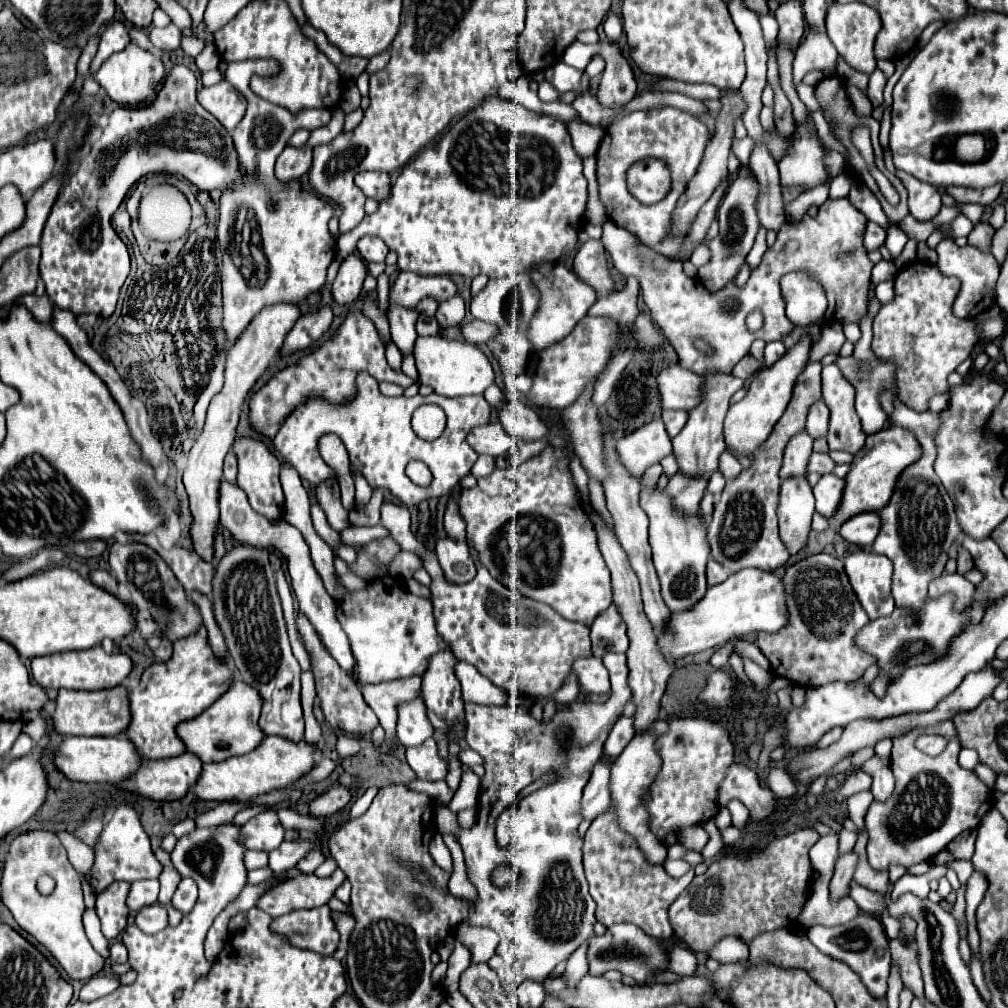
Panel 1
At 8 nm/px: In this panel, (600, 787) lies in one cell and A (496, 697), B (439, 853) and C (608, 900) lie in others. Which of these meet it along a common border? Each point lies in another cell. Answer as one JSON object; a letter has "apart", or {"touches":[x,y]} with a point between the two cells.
{"A":"apart","B":"apart","C":{"touches":[602,813]}}

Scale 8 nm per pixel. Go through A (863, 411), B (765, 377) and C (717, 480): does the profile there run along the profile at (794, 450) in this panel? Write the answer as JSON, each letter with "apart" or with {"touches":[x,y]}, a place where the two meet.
{"A":"apart","B":"apart","C":"apart"}

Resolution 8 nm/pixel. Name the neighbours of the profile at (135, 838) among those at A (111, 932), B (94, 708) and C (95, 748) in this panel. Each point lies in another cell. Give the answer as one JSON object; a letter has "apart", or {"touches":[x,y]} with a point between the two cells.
{"A":{"touches":[113,882]},"B":"apart","C":"apart"}

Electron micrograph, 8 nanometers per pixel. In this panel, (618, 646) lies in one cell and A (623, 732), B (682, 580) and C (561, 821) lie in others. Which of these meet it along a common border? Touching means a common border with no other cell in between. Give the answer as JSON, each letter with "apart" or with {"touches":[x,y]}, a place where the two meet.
{"A":"apart","B":"apart","C":{"touches":[613,652]}}

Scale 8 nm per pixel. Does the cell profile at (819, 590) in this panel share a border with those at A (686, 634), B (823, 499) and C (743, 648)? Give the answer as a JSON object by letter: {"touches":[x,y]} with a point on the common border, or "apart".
{"A":{"touches":[787,612]},"B":"apart","C":{"touches":[762,653]}}

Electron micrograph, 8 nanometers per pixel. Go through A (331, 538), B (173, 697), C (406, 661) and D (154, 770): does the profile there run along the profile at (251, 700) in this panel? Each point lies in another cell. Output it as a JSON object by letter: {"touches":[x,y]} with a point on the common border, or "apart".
{"A":"apart","B":{"touches":[200,713]},"C":"apart","D":{"touches":[196,756]}}

